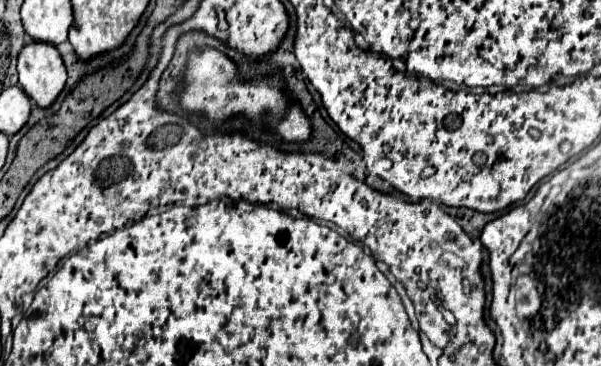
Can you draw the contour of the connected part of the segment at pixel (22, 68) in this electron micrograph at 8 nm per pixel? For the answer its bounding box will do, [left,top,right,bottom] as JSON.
[18,45,66,109]

